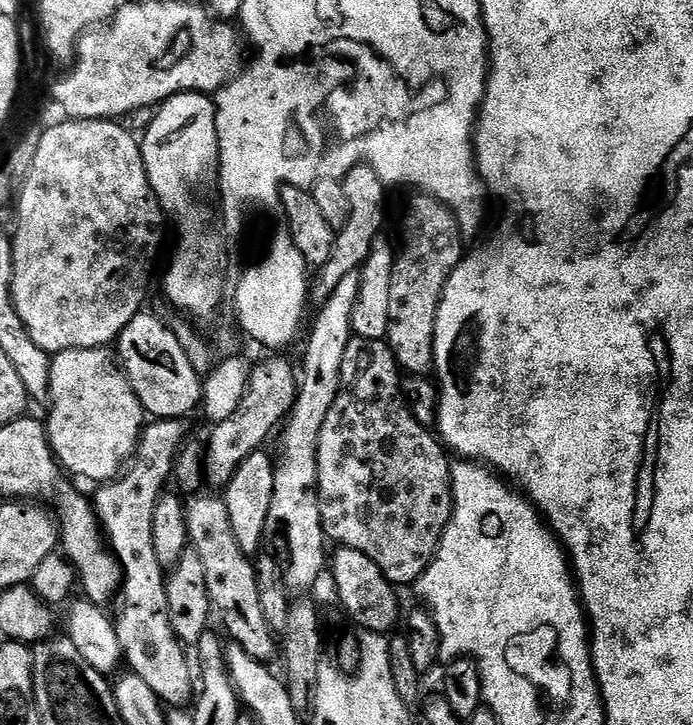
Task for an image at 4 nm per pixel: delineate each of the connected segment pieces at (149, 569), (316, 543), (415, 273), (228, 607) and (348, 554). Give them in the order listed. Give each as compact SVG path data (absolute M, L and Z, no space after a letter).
M153 419L145 423L144 430L140 434L140 441L136 447L136 454L127 465L126 471L114 480L101 483L94 495L94 507L96 517L101 522L106 537L106 543L112 550L112 555L120 564L122 583L120 591L114 601L114 608L120 613L115 613L114 623L118 642L124 651L123 663L138 678L146 681L146 686L154 690L154 694L165 705L180 706L183 700L191 701L192 676L194 680L194 668L188 665L188 656L185 645L174 634L168 617L168 603L166 602L166 570L158 562L154 555L154 506L160 495L169 487L168 479L173 479L176 470L176 458L189 439L187 423L184 420L158 420Z
M351 272L342 278L338 290L324 300L320 314L312 326L312 333L304 344L304 365L298 368L298 387L296 401L286 423L283 425L284 437L280 440L280 458L275 459L274 498L270 498L269 529L284 539L284 548L288 551L288 564L284 568L284 585L292 594L308 594L326 572L326 537L322 526L320 496L316 492L318 464L316 450L326 414L336 401L342 378L342 358L346 358L352 341L352 319L354 302L358 302L358 290L362 276L360 272Z
M416 194L413 197L412 205L404 216L404 249L401 250L396 264L391 265L390 330L387 342L405 373L427 377L436 362L436 315L440 309L440 300L444 296L444 287L450 274L460 265L465 255L466 247L460 241L461 221L457 220L450 208L439 204L433 196Z
M198 494L187 499L185 512L189 543L206 568L207 592L211 596L218 620L220 616L225 630L232 635L231 643L242 646L242 650L246 650L246 654L250 654L255 660L272 662L275 656L277 659L278 636L262 614L256 568L253 561L238 546L224 500L219 495Z
M337 547L336 553L330 556L330 576L336 583L336 596L340 599L340 604L344 607L344 612L357 624L357 629L366 632L379 632L388 634L393 631L392 627L396 624L396 607L400 600L396 597L397 589L362 554L362 550L350 550L349 548Z

